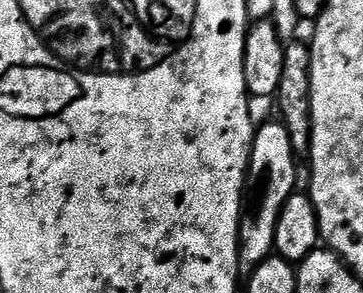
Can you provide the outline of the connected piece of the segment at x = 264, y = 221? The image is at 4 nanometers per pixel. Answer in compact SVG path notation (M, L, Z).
M274 121L256 128L253 133L253 152L249 158L249 171L245 175L245 202L241 208L239 225L239 261L240 274L248 277L265 259L275 251L275 228L279 225L279 213L283 205L298 190L298 156L291 149L291 133L287 133L284 123Z

